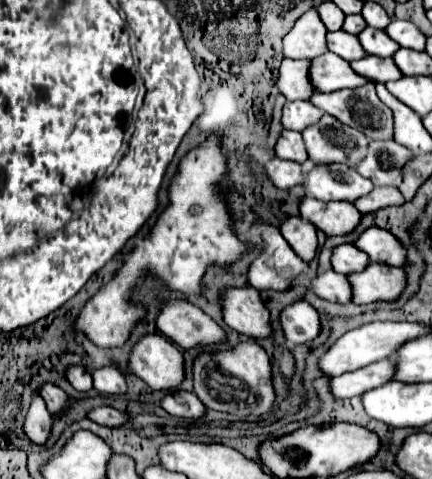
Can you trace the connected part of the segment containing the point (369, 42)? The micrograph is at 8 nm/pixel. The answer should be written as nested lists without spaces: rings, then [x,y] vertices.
[[[366,27],[360,35],[358,35],[364,51],[368,55],[376,55],[376,57],[392,57],[400,45],[396,41],[392,41],[386,31],[380,31],[380,29],[372,29],[372,27]]]

